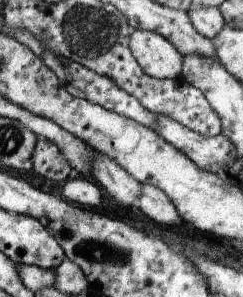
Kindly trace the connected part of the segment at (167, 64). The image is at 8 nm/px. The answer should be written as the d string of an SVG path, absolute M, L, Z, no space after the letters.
M135 30L131 35L131 49L149 76L161 80L175 80L182 76L183 55L162 34Z

